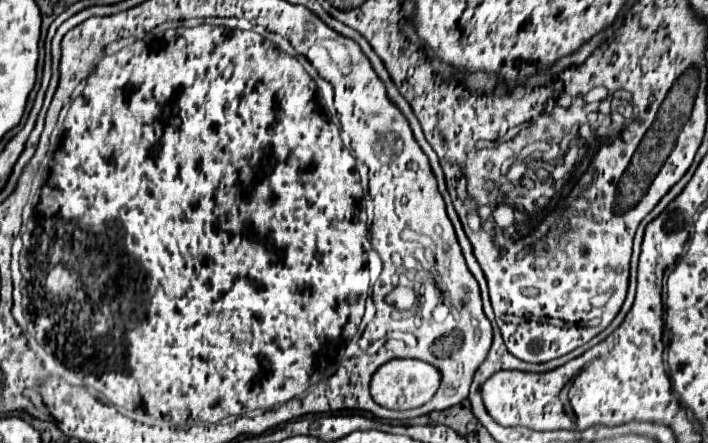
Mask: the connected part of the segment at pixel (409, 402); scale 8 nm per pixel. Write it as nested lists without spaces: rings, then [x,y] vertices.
[[[397,359],[397,361],[389,361],[389,365],[383,365],[381,369],[377,369],[377,373],[373,375],[373,381],[371,381],[371,393],[379,405],[383,405],[387,409],[395,409],[395,411],[405,411],[405,409],[425,405],[437,391],[437,385],[439,385],[439,373],[437,373],[437,369],[433,369],[433,365],[429,365],[425,361],[417,361],[417,359]]]

